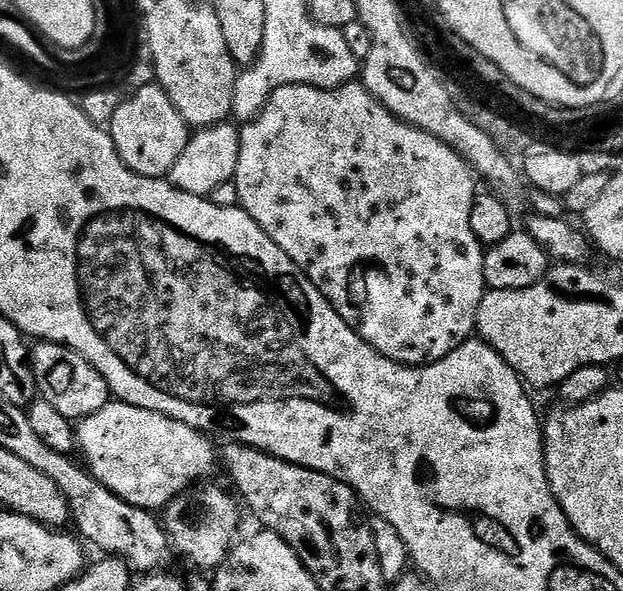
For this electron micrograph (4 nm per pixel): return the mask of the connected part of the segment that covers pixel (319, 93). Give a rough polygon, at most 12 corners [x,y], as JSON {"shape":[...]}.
{"shape":[[363,84],[243,123],[240,209],[403,366],[473,337],[474,171]]}

